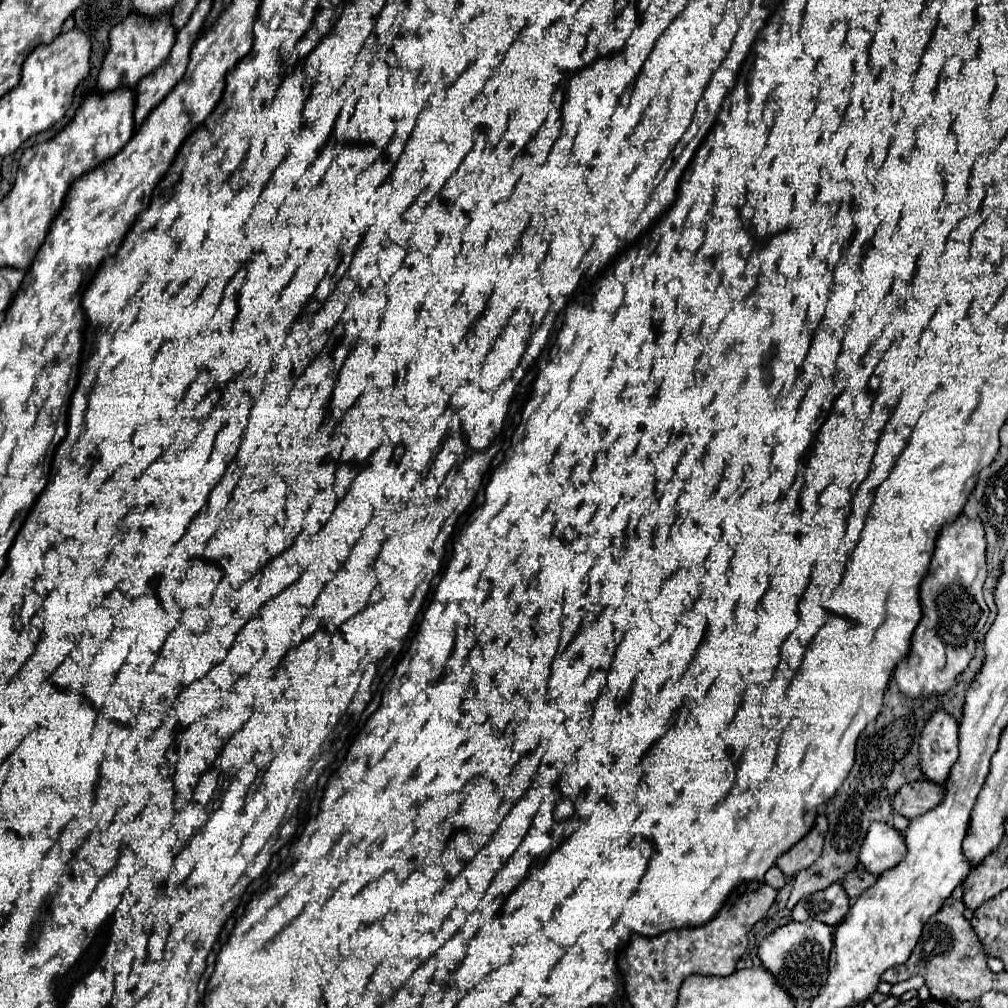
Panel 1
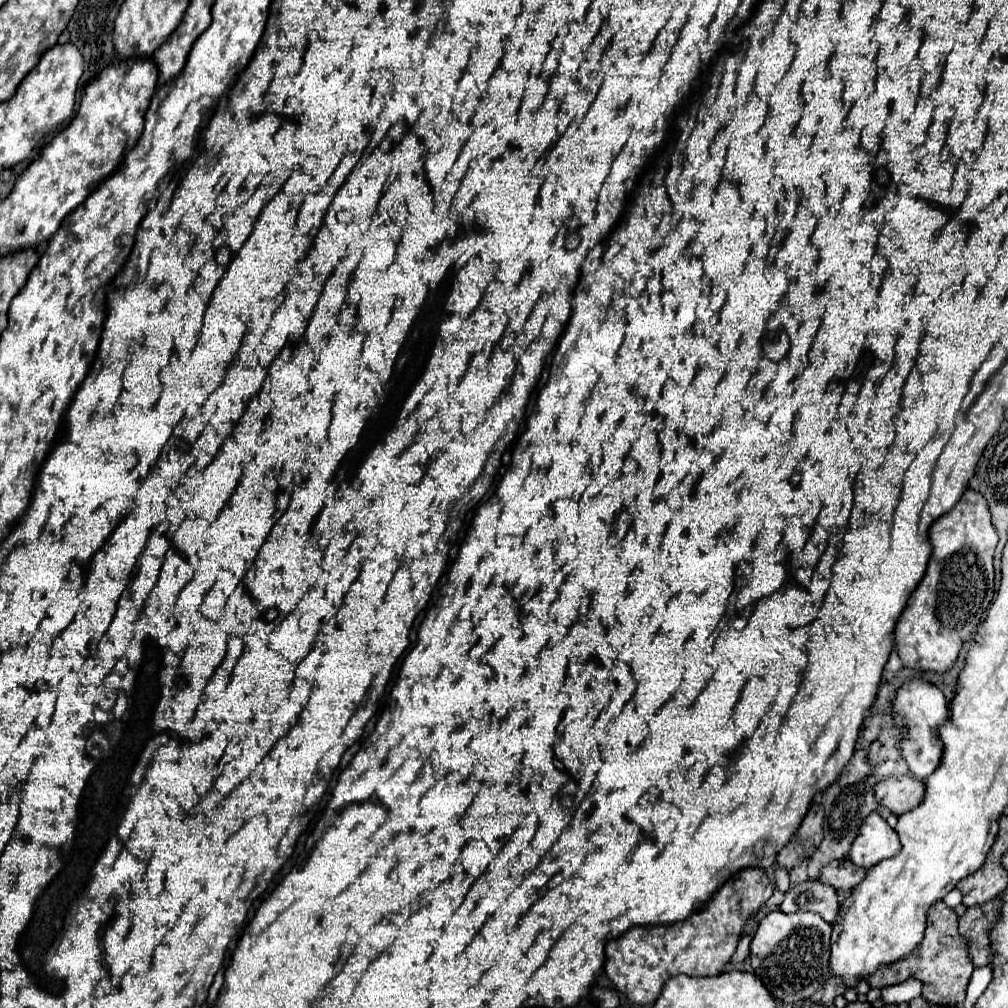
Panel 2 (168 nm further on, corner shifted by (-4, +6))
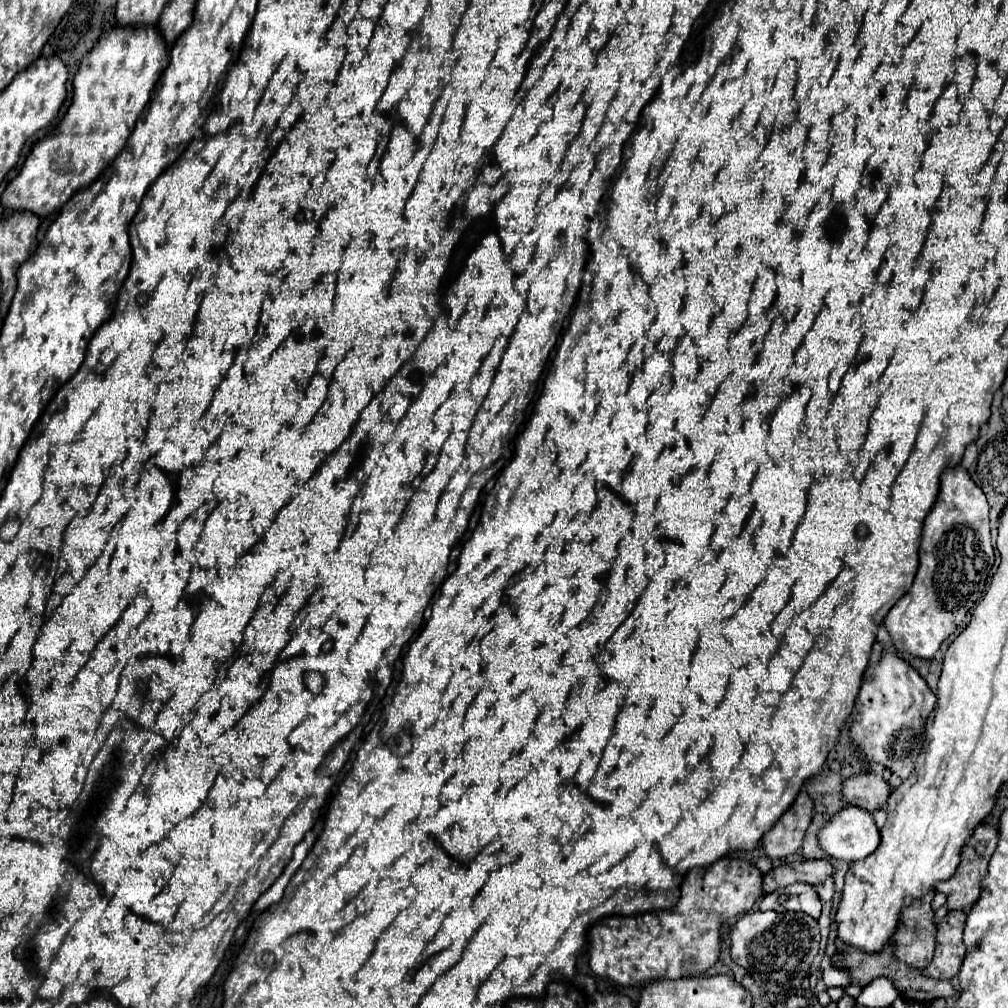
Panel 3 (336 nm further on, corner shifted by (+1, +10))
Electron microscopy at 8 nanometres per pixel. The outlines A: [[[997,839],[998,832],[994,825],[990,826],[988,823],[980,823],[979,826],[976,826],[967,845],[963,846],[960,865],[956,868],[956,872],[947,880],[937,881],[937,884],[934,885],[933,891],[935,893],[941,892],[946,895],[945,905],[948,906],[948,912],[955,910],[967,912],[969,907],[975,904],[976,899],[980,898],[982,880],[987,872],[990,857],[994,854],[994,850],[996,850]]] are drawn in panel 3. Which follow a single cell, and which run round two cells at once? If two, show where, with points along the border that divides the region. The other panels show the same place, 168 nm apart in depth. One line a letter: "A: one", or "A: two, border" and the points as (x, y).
A: one

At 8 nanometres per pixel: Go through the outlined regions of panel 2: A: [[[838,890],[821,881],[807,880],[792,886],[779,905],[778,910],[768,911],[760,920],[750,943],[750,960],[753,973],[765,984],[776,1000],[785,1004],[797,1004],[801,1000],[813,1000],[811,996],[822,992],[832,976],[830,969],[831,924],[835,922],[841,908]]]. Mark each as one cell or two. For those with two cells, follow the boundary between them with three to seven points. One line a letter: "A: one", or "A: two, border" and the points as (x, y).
A: two, border (778, 910), (784, 913), (812, 911), (818, 913), (830, 924)

